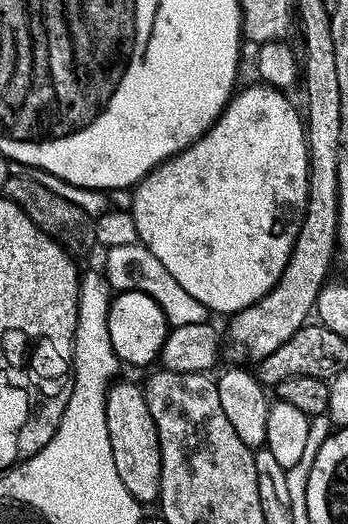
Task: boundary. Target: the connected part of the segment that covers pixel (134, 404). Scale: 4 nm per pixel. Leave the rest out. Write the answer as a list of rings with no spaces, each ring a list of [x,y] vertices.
[[[113,381],[104,398],[104,423],[106,432],[110,432],[110,452],[114,452],[114,465],[118,467],[118,476],[122,484],[126,484],[126,492],[134,496],[141,504],[155,503],[160,496],[160,449],[158,448],[158,432],[150,412],[146,408],[143,389],[132,382]]]

